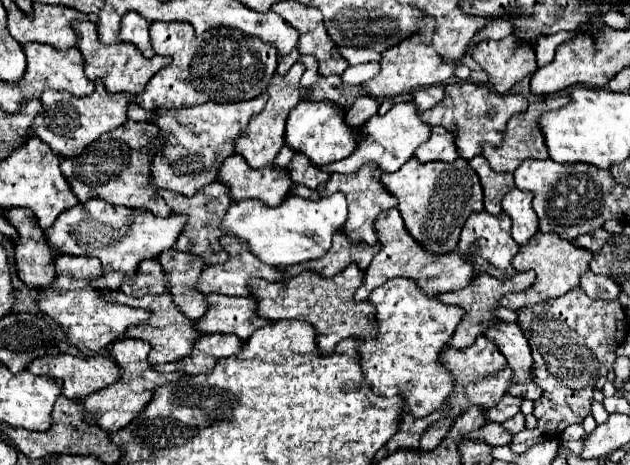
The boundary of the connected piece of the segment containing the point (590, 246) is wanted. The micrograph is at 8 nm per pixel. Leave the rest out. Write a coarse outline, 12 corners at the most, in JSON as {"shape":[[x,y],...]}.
{"shape":[[598,228],[574,240],[576,246],[598,254],[612,232]]}

